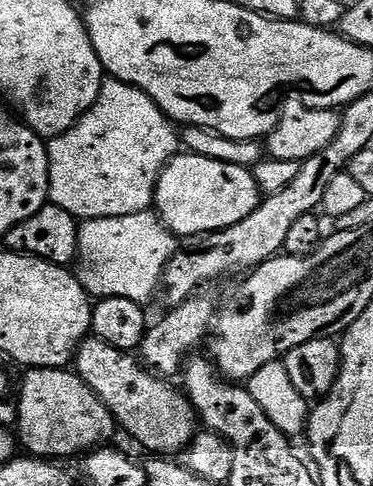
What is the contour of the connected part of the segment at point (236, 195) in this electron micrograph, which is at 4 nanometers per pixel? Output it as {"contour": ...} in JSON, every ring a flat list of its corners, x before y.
{"contour":[[179,154,166,163,154,191,156,215,179,238,201,238,208,232,219,232,236,222,244,222,264,199,253,171,232,162]]}

